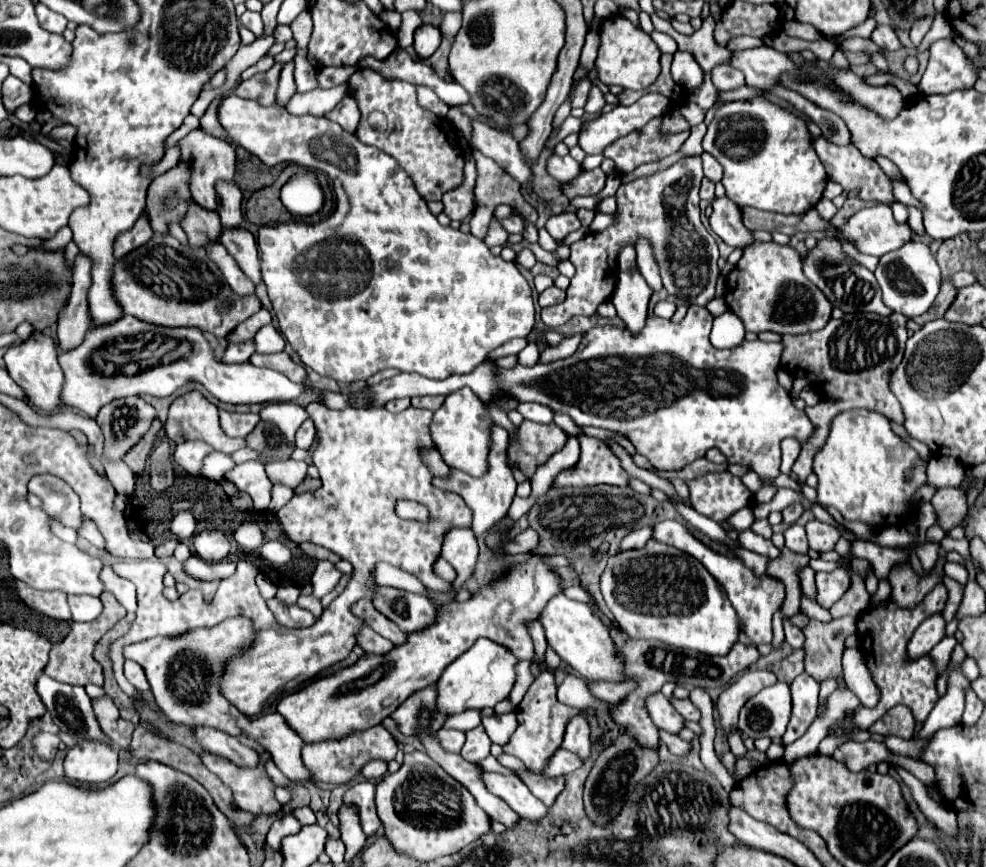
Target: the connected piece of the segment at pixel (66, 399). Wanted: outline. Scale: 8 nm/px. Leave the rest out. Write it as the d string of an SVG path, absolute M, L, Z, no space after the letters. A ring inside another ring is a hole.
M123 316L121 320L101 326L101 328L89 328L87 336L83 340L83 344L75 350L71 350L69 354L61 354L61 368L67 370L65 372L65 386L63 386L63 394L61 394L61 402L69 404L73 408L79 408L85 412L85 416L95 418L99 408L115 398L123 398L123 396L171 396L173 392L191 386L191 382L205 386L205 390L217 398L219 402L227 402L227 404L271 404L271 402L289 402L295 400L299 394L305 392L303 384L295 384L289 378L281 376L275 370L269 368L257 368L251 362L245 364L225 364L221 360L215 358L213 348L209 344L209 340L203 336L203 332L199 328L167 328L167 326L157 326L157 324L149 324L143 320L137 320L135 316ZM167 332L181 332L181 340L171 338ZM183 342L183 350L185 350L185 358L177 358L177 360L169 360L169 362L161 362L163 356L167 356L169 352L177 350L179 344Z

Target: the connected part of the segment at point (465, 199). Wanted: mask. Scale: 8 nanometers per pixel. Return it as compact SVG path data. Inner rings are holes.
M467 158L465 162L465 182L455 188L445 192L443 196L443 204L445 204L445 214L451 220L465 220L471 212L473 212L473 188L475 188L475 178L477 178L477 170L475 170L475 160Z

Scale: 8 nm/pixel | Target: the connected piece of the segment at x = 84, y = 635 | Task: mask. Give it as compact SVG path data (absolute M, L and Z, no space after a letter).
M103 592L101 600L103 600L103 612L95 620L85 622L85 624L73 622L69 636L63 642L59 642L59 644L55 644L51 648L49 664L45 666L45 674L53 676L59 682L67 682L67 684L81 684L81 686L97 684L97 686L103 686L103 670L101 670L101 666L93 658L93 648L99 642L99 638L107 630L111 630L125 616L125 608L117 602L117 598L111 592Z

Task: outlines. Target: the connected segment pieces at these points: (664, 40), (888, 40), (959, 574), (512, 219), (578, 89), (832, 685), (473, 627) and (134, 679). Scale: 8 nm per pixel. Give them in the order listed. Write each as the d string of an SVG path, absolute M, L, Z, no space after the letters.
M651 32L651 38L653 38L653 42L659 46L661 52L667 52L667 54L673 54L673 52L675 52L675 42L673 42L671 36L661 34L661 32Z
M877 26L875 32L871 34L871 40L879 48L883 48L887 52L895 52L895 50L903 48L903 44L899 42L899 38L897 38L897 34L895 34L895 30L891 26Z
M947 562L947 564L945 564L945 576L957 580L957 582L963 584L963 586L965 586L967 580L969 580L965 566L963 566L963 564L957 564L957 562Z
M509 216L509 218L503 218L503 220L499 220L499 222L501 222L501 226L503 226L507 232L517 232L517 234L523 232L523 220L521 220L519 216Z
M581 80L581 82L575 86L571 106L573 106L573 108L583 108L585 102L587 102L587 96L589 96L589 80Z
M829 678L828 680L823 681L820 684L820 692L819 692L819 704L817 715L820 715L825 708L826 698L833 693L839 686L837 681L834 681L834 678Z
M531 556L529 560L511 566L499 580L481 586L469 600L449 602L437 608L437 616L429 628L407 634L409 640L393 646L391 652L383 656L365 652L355 664L317 678L301 690L283 696L277 704L277 712L305 742L343 738L353 730L381 724L381 720L387 718L407 696L437 682L441 672L473 646L477 638L489 638L513 650L519 660L531 660L533 640L527 622L539 620L545 604L561 592L559 574L545 564L543 556Z
M125 660L125 676L127 680L141 692L147 692L150 690L149 684L147 684L147 678L145 678L145 672L143 668L133 662L133 660Z

